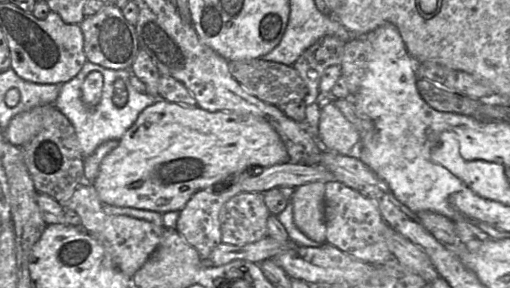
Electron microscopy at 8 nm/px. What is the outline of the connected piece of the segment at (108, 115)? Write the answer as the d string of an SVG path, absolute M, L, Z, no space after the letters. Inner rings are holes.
M86 60L78 74L71 80L61 85L60 92L54 105L68 118L68 120L73 125L80 145L80 150L84 158L91 155L98 148L98 146L100 146L105 141L119 141L125 132L135 123L139 114L146 107L158 101L165 100L161 96L155 97L147 93L141 93L137 91L130 84L130 76L130 69L109 69ZM92 71L98 71L103 76L102 95L98 104L87 105L82 100L82 84L86 76ZM117 79L122 79L124 81L128 94L127 102L122 107L116 106L112 99L115 94L114 82Z

